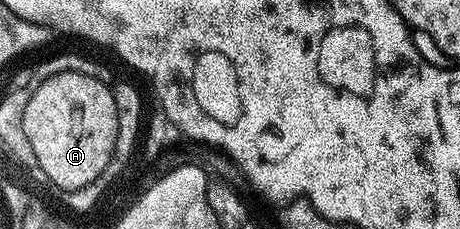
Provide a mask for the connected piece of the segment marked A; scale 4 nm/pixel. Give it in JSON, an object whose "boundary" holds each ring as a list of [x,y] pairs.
{"boundary":[[[61,74],[61,78],[53,78],[37,90],[37,98],[25,110],[25,134],[37,150],[37,158],[41,158],[39,168],[46,173],[49,186],[58,186],[64,192],[81,189],[107,168],[119,128],[119,122],[113,122],[114,109],[105,89],[93,78],[81,78],[81,74]]]}

